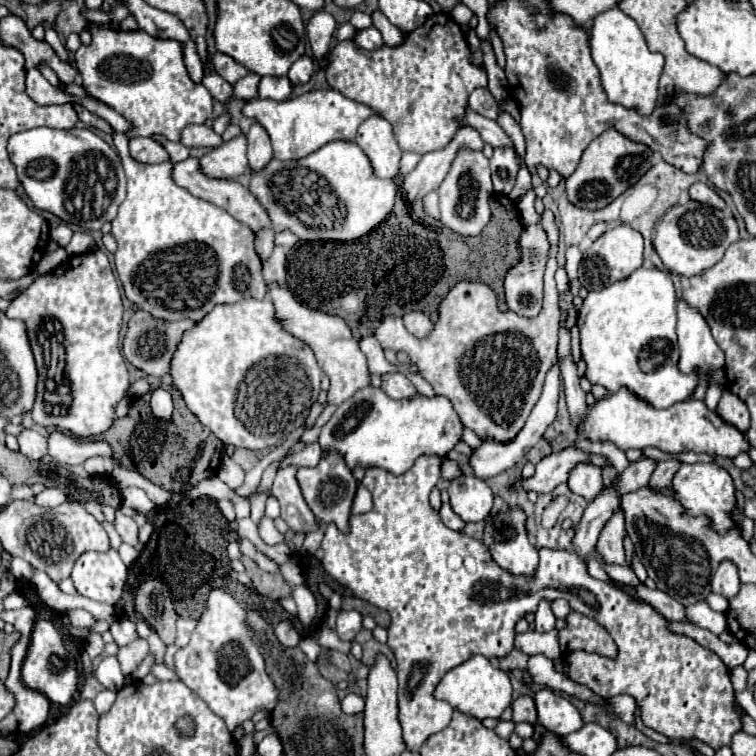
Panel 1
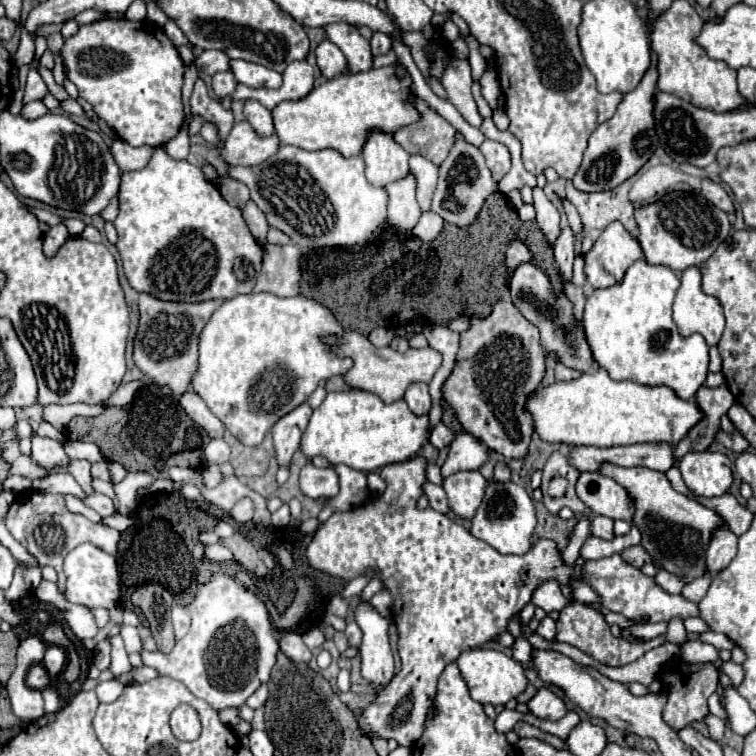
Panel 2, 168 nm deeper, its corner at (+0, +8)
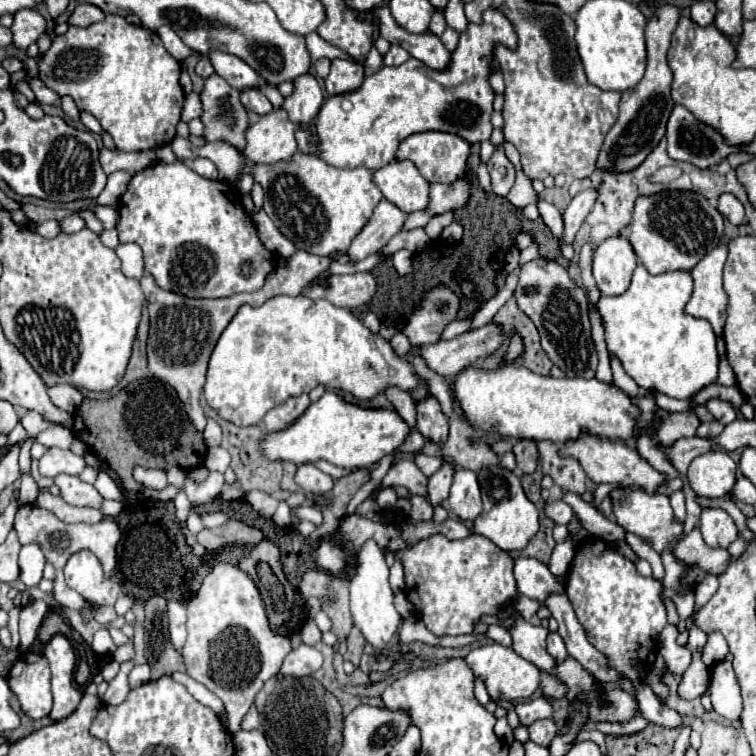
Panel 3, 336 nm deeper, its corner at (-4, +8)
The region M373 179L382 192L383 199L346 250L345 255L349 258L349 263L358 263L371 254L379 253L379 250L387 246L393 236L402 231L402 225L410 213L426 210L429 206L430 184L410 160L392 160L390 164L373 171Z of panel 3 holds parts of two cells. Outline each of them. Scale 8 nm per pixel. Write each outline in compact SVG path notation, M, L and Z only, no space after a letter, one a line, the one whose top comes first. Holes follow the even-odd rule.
M392 160L373 171L373 179L383 198L406 214L428 209L430 184L410 160Z
M383 198L366 225L362 227L362 231L352 239L352 243L346 250L345 255L349 258L349 263L358 263L371 254L379 253L379 250L387 246L393 236L402 231L402 225L408 215Z

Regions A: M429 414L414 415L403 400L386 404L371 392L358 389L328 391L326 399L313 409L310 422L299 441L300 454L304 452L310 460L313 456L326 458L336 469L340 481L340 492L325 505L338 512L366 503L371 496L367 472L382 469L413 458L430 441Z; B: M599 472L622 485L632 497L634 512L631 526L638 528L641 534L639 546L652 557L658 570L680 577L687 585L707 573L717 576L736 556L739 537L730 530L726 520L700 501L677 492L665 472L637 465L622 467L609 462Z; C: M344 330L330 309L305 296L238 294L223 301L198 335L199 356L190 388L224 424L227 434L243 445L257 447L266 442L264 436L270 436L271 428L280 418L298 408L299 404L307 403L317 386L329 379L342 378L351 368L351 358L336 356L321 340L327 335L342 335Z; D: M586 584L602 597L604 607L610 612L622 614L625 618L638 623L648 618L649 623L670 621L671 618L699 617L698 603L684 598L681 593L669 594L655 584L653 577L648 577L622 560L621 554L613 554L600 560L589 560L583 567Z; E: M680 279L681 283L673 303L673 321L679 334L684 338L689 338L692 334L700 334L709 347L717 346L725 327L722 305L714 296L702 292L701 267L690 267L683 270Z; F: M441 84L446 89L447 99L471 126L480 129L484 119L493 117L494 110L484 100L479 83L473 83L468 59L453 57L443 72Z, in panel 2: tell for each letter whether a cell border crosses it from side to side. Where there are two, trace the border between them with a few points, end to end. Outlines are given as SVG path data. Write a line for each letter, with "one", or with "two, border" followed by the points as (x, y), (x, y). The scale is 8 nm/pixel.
A: two, border (333, 466), (338, 463), (345, 463), (365, 473)
B: two, border (726, 526), (723, 525), (710, 538), (706, 547), (705, 560), (708, 572)
C: one
D: one
E: one
F: two, border (473, 83), (470, 89), (471, 94), (477, 110), (484, 118)

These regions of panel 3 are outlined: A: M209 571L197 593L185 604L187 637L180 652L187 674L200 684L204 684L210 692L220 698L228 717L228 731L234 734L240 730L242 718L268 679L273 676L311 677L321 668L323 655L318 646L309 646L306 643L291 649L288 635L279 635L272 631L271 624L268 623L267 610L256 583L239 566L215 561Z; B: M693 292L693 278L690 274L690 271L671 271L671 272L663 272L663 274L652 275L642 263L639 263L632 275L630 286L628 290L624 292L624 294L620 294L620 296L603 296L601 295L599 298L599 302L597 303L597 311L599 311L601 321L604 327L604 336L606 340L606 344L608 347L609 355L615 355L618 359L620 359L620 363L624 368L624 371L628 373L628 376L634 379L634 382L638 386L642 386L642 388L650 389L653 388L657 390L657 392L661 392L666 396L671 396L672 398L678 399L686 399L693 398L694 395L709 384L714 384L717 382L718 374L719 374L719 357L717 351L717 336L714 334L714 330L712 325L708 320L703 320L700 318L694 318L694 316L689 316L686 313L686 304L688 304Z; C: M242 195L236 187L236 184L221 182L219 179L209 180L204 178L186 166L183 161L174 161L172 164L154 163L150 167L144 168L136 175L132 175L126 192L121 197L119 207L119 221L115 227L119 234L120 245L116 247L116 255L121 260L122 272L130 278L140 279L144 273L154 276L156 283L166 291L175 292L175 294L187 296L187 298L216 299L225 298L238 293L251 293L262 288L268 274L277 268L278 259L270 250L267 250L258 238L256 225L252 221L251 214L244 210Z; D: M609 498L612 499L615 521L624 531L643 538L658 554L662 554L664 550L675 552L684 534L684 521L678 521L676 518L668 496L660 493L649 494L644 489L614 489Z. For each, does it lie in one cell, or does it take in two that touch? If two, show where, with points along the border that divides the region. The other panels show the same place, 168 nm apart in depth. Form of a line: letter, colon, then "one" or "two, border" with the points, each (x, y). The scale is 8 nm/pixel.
A: two, border (291, 649), (282, 660), (278, 672), (279, 675)
B: one
C: two, border (121, 243), (133, 242), (141, 249), (145, 272)
D: one

